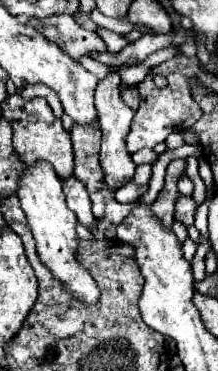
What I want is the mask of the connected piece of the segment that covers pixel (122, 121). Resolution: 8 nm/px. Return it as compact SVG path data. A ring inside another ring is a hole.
M109 75L103 81L99 81L97 93L95 93L95 105L97 105L97 113L99 113L99 125L103 131L103 141L101 141L101 153L99 153L99 161L101 161L101 169L103 169L103 181L107 183L109 191L117 191L119 187L127 185L133 181L135 175L135 163L129 155L129 151L125 149L125 137L129 135L129 127L133 121L135 111L131 111L119 97L119 77L117 75Z

